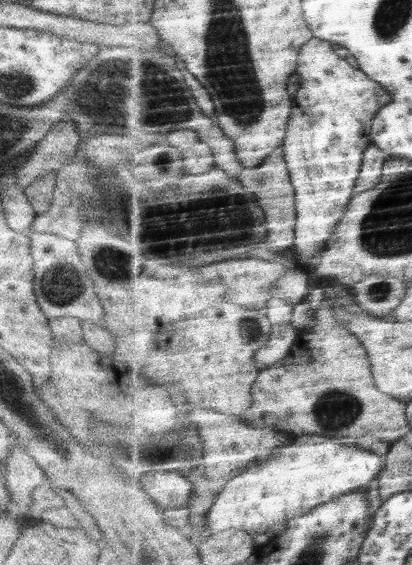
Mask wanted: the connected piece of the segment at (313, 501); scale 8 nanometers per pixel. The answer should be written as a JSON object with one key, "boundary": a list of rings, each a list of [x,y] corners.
{"boundary":[[[329,439],[321,444],[296,444],[290,443],[272,457],[263,459],[260,465],[255,465],[248,472],[232,479],[224,490],[217,492],[218,501],[208,515],[208,531],[202,535],[207,539],[214,533],[222,533],[226,529],[244,530],[253,533],[262,525],[272,526],[286,524],[296,517],[308,514],[326,502],[332,502],[344,494],[357,489],[365,489],[372,481],[386,472],[389,467],[389,456],[378,455],[370,448],[356,445],[346,445],[341,440]]]}

